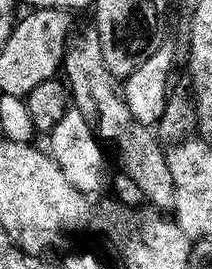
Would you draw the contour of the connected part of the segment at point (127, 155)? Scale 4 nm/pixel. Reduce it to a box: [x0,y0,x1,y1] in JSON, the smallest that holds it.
[62,28,174,211]

